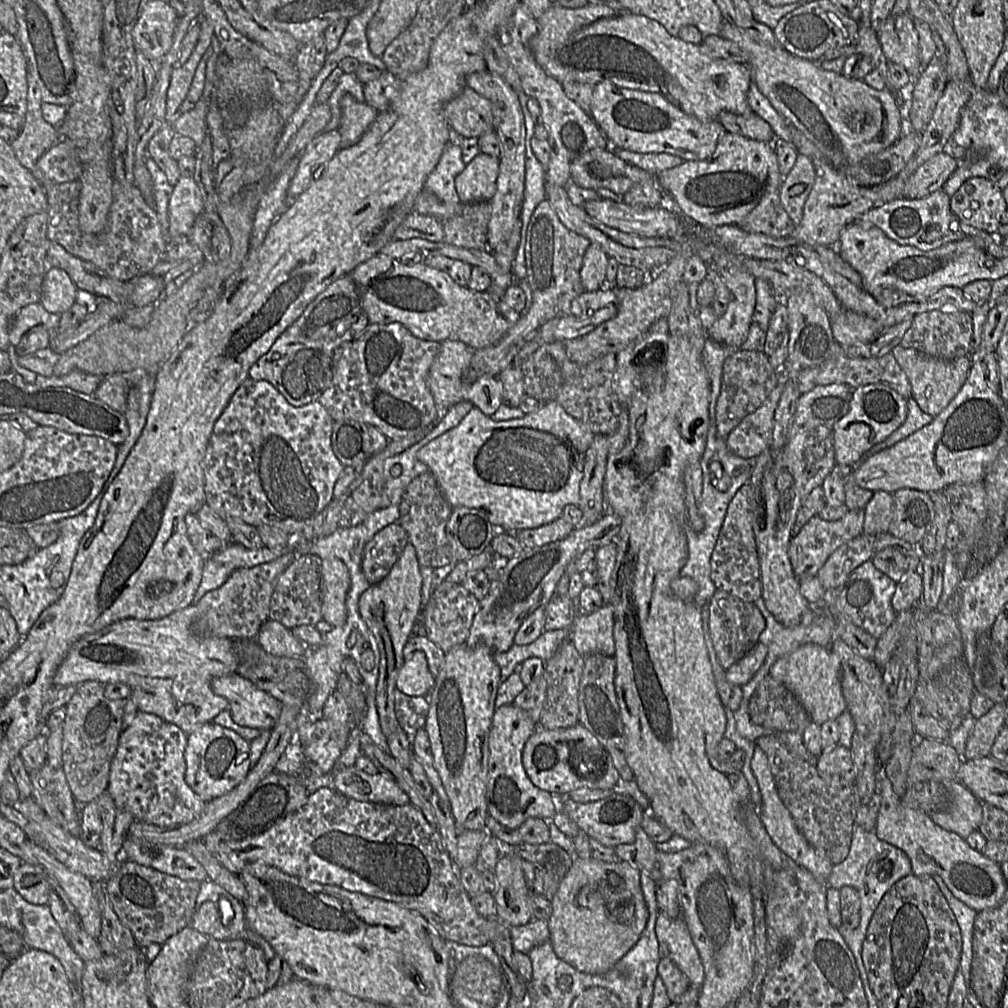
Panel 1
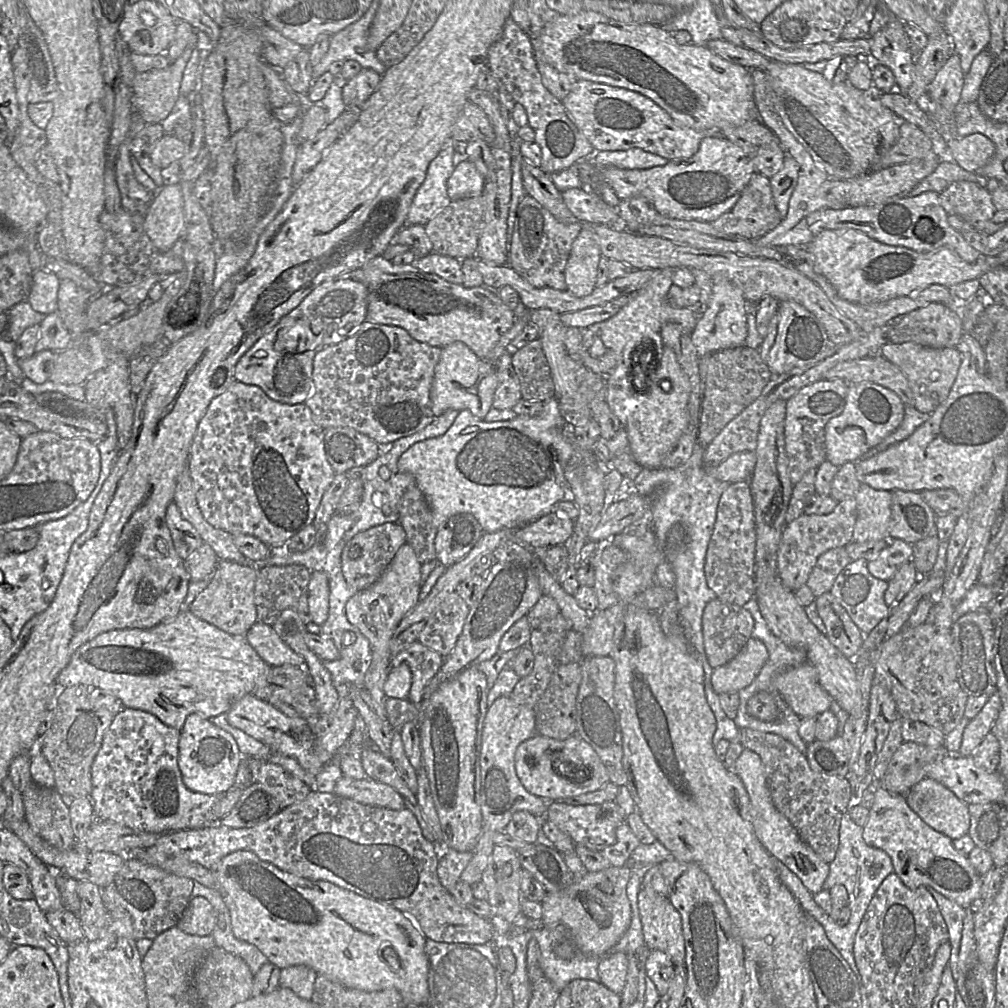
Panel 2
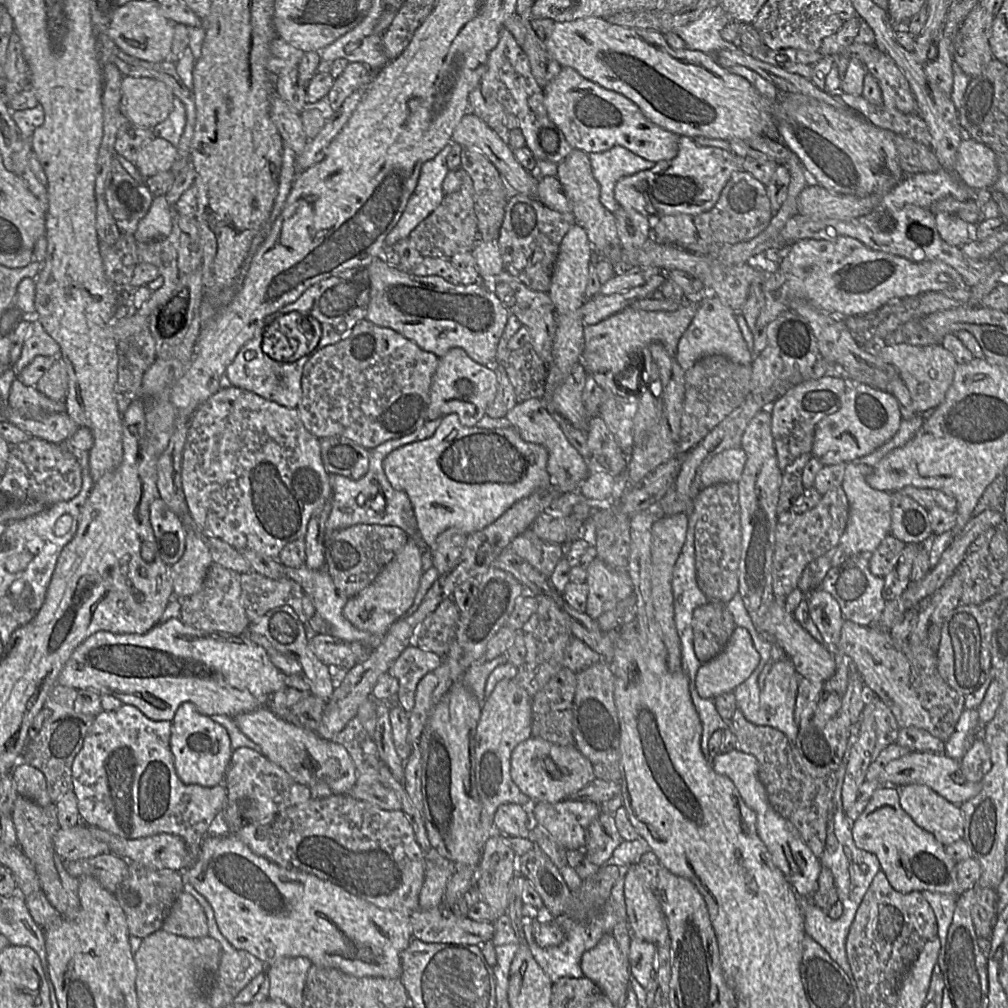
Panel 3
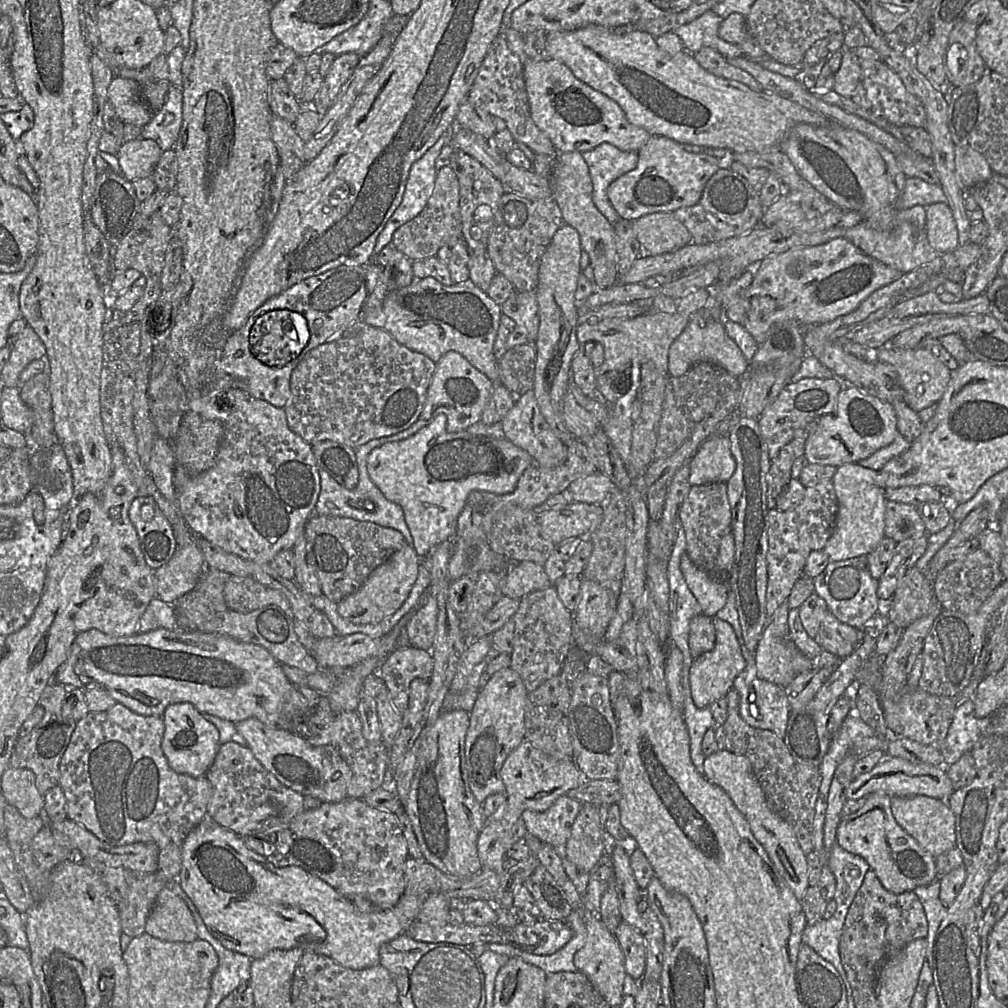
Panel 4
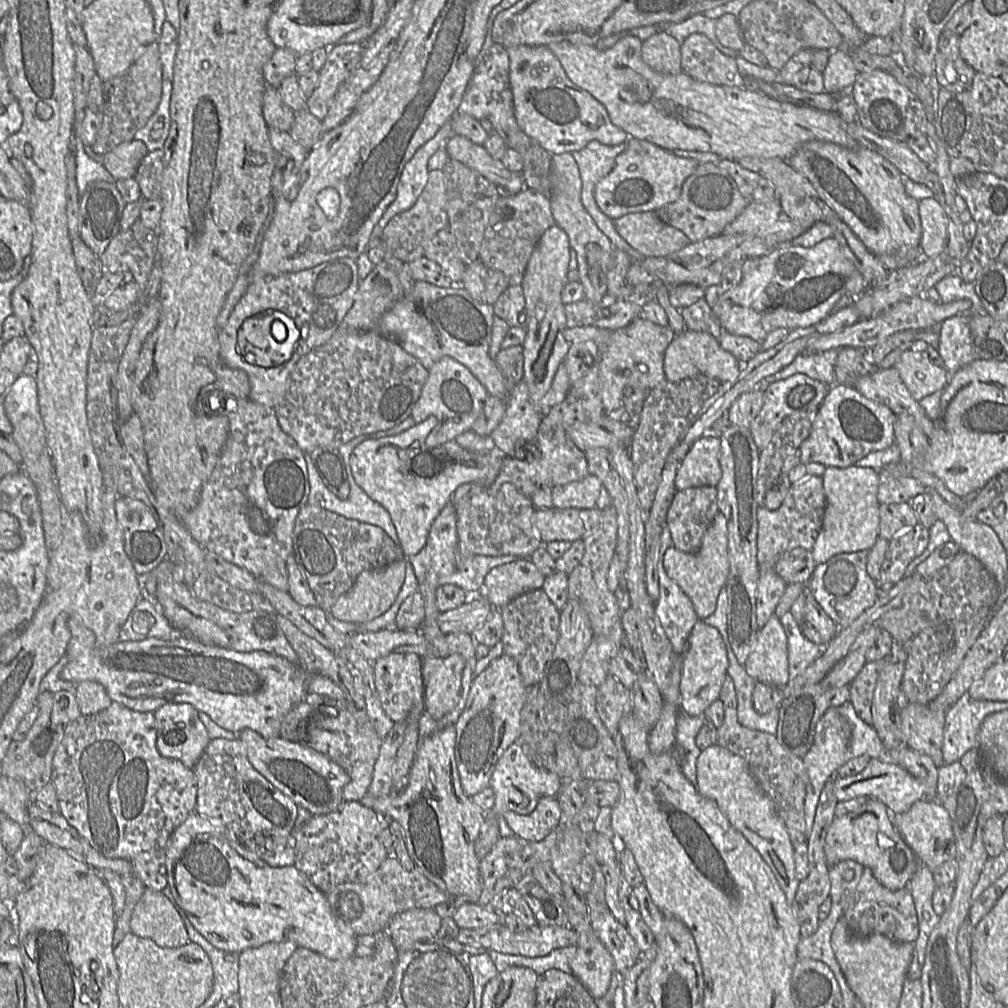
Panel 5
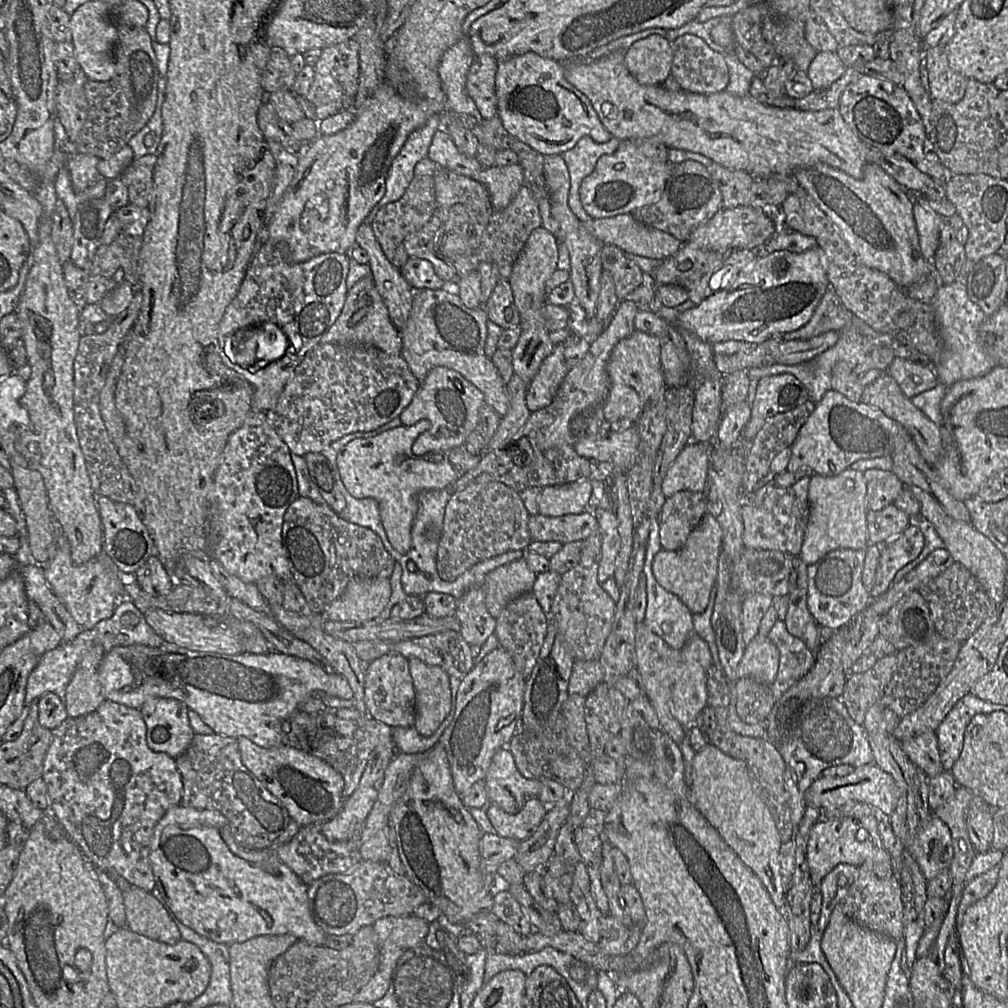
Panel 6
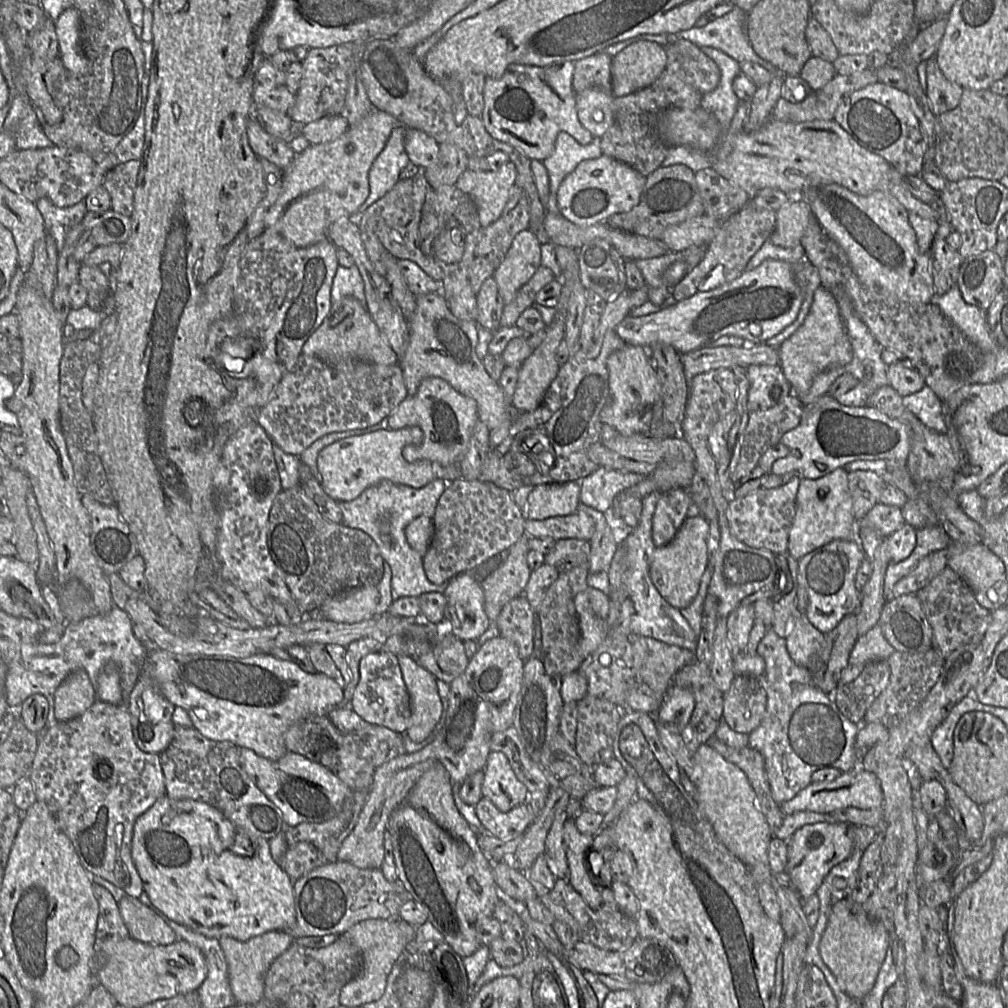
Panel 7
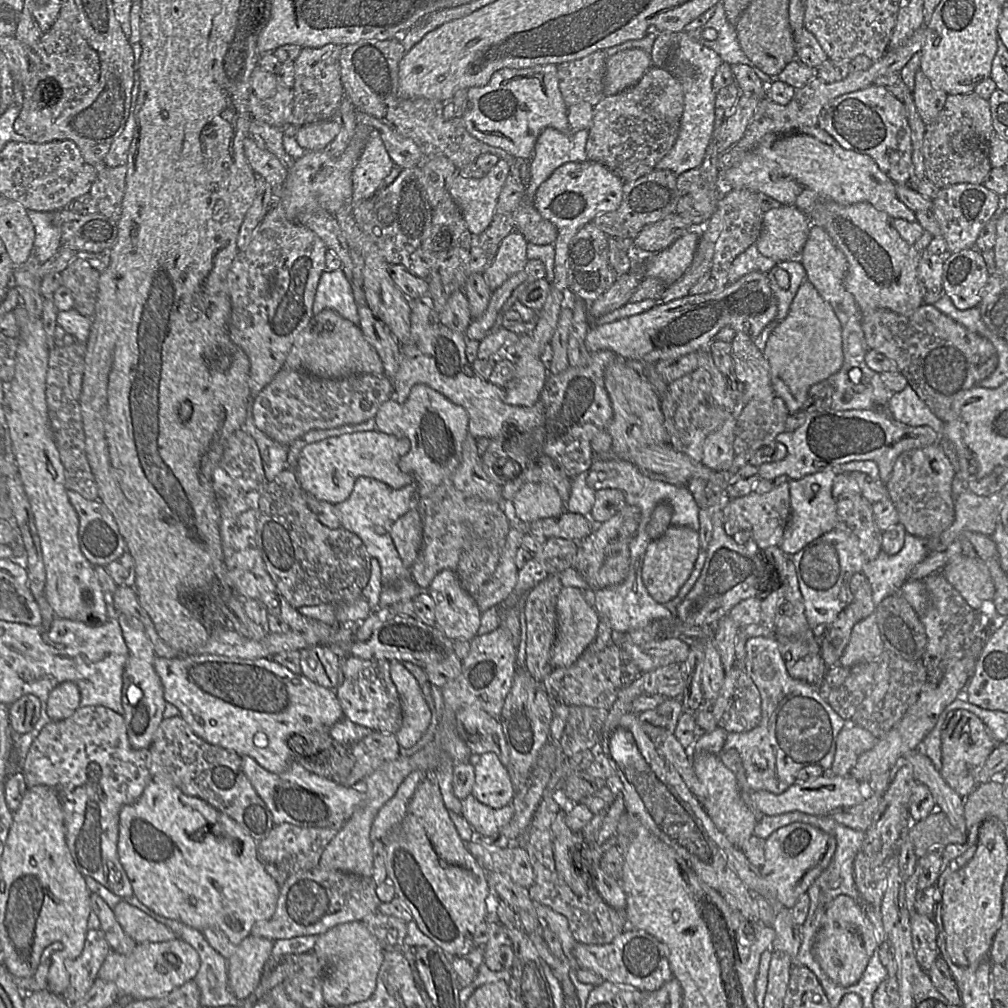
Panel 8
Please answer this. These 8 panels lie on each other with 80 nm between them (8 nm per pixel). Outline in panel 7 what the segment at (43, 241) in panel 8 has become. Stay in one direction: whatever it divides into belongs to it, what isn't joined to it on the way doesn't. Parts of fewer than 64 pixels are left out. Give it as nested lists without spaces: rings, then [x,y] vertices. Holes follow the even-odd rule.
[[[47,198],[39,199],[35,203],[44,219],[46,234],[55,239],[57,249],[60,252],[71,227],[81,222],[86,214],[84,199],[67,207],[55,206]]]

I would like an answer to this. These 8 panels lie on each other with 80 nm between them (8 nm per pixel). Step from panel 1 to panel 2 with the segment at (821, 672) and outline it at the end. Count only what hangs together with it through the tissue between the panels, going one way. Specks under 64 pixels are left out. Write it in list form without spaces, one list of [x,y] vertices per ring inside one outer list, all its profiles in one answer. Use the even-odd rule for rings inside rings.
[[[807,661],[778,673],[773,679],[773,686],[801,718],[816,719],[837,704],[822,688],[815,667]]]

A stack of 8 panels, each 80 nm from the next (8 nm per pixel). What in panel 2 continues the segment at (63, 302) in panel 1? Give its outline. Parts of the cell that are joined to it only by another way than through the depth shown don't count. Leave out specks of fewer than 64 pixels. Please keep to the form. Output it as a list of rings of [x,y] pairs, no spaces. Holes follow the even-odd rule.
[[[36,270],[33,274],[27,302],[35,311],[41,314],[48,315],[56,312],[58,308],[58,290],[61,281],[51,270]]]

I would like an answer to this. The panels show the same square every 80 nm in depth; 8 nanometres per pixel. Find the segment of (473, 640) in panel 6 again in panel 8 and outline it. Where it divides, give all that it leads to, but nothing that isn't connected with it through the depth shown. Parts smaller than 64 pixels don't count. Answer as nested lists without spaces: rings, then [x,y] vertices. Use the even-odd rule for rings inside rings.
[[[442,570],[426,591],[435,602],[436,626],[450,639],[471,640],[478,634],[482,610],[461,585],[454,570]]]

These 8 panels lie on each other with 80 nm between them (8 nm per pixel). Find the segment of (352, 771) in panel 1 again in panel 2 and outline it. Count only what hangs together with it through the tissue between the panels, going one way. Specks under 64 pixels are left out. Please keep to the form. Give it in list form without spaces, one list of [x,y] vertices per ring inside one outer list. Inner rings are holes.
[[[342,775],[335,783],[334,792],[366,805],[392,810],[405,807],[404,799],[397,790],[372,778],[354,779]]]

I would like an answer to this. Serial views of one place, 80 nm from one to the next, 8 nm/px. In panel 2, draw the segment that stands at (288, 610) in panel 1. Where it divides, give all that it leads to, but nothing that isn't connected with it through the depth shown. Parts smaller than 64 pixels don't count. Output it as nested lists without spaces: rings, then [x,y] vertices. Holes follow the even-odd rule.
[[[274,565],[258,569],[254,590],[254,601],[258,622],[272,624],[275,618],[284,610],[292,609],[304,624],[313,620],[308,605],[308,586],[312,572],[302,565]]]

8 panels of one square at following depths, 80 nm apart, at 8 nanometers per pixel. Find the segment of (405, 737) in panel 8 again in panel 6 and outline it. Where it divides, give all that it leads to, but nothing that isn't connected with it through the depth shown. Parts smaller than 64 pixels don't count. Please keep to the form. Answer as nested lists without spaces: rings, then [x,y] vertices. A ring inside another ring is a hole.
[[[409,659],[416,697],[414,727],[423,736],[432,735],[454,705],[450,676],[439,666]]]

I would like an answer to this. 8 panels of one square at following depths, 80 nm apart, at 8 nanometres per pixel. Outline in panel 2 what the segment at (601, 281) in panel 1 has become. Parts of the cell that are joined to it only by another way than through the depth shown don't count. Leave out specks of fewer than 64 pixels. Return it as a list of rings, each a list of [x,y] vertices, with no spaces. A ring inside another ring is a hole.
[[[582,226],[565,267],[566,291],[576,297],[589,295],[595,289],[601,259],[598,243],[591,231]]]

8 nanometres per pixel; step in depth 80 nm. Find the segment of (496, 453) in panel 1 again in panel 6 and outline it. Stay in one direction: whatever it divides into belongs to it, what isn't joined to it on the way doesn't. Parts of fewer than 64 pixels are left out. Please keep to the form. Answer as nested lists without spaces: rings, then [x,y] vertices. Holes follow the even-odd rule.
[[[428,420],[411,426],[400,426],[374,437],[357,438],[347,443],[337,454],[341,480],[355,498],[373,498],[380,508],[380,517],[391,546],[406,553],[412,546],[412,525],[418,511],[418,494],[425,490],[443,489],[461,475],[448,459],[448,452],[433,451],[415,455],[412,445],[431,427]]]

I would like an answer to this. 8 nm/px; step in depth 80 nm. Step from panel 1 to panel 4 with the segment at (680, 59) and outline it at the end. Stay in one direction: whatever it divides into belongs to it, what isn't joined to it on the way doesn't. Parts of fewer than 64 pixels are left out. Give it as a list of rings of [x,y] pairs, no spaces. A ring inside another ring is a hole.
[[[590,24],[573,31],[553,32],[547,34],[545,49],[550,58],[559,60],[567,67],[569,67],[576,78],[616,101],[624,111],[626,118],[631,124],[645,129],[652,136],[667,137],[684,145],[695,144],[712,148],[726,148],[733,153],[760,151],[772,146],[781,145],[786,134],[795,125],[802,123],[811,124],[814,126],[830,125],[830,123],[821,115],[809,111],[807,108],[793,101],[773,93],[771,94],[764,91],[754,91],[741,82],[728,80],[711,74],[699,65],[692,53],[687,52],[684,49],[682,52],[679,52],[676,55],[669,55],[658,47],[656,44],[656,37],[645,31],[633,31],[630,33],[617,35],[611,28]]]

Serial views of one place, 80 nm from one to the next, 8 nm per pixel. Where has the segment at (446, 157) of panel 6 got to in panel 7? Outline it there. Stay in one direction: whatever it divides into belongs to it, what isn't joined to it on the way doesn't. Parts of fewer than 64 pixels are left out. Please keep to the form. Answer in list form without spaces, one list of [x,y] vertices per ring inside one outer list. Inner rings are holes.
[[[416,129],[403,131],[403,137],[410,164],[427,168],[436,163],[440,144],[434,138]]]

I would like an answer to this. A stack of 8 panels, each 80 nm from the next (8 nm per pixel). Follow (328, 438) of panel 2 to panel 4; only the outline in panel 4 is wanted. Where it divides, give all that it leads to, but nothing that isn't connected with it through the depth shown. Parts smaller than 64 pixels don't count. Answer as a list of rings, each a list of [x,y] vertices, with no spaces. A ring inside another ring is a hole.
[[[331,440],[317,441],[311,445],[319,471],[326,472],[347,489],[356,486],[359,467],[355,448]]]

